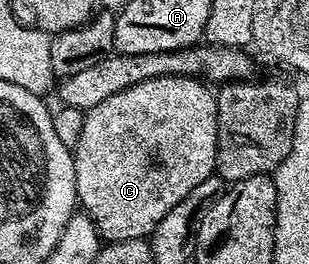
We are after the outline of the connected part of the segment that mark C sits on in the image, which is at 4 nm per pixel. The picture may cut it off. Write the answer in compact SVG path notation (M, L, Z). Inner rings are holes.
M168 74L151 80L143 80L123 92L115 92L115 96L107 96L103 104L95 104L95 108L84 111L83 133L79 135L73 150L77 201L83 207L84 213L88 214L97 225L97 230L106 243L122 242L132 238L148 239L153 229L159 224L159 220L163 220L163 216L167 216L167 212L171 212L171 208L175 208L179 200L186 198L191 188L203 184L203 180L214 177L217 168L217 95L208 88L210 89L200 77Z

